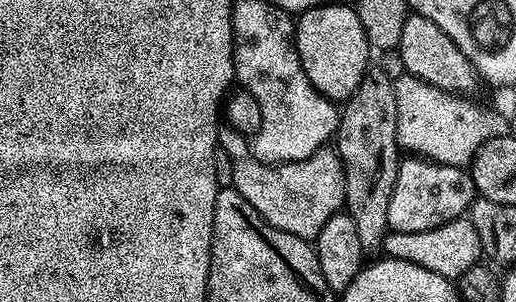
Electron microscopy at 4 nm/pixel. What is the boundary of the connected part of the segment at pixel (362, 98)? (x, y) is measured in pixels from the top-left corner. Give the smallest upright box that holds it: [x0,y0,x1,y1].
[334,67,401,251]

